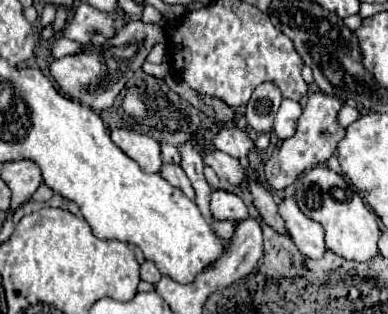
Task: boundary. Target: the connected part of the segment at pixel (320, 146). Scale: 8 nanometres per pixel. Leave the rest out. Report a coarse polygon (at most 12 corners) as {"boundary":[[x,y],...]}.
{"boundary":[[315,92],[265,164],[273,188],[335,154],[345,128],[335,96]]}

